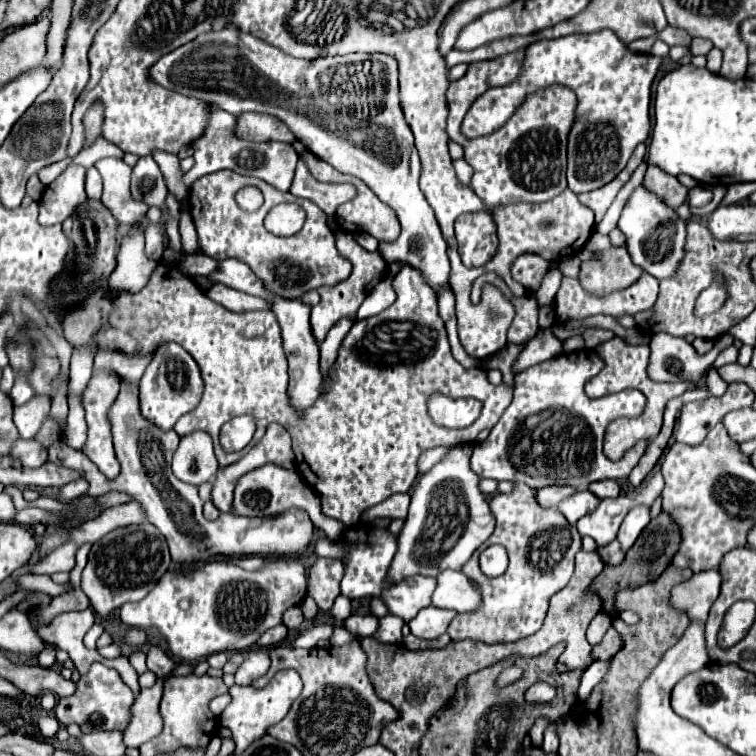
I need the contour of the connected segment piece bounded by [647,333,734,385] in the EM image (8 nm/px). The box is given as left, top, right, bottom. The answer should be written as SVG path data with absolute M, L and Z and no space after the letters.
M655 333L651 337L651 361L649 361L649 377L653 381L693 381L693 385L699 383L699 379L707 373L707 369L713 365L718 354L725 348L731 346L734 338L726 333L722 335L707 355L699 355L683 337L673 337L667 333Z

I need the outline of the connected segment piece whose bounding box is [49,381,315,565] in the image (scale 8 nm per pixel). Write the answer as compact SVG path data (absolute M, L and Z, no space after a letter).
M121 381L119 395L109 409L109 423L113 429L115 453L121 463L121 475L117 479L105 479L85 455L65 445L65 441L57 441L49 447L49 461L79 471L91 485L91 489L87 491L87 495L91 497L99 497L107 491L125 491L133 495L143 505L149 523L153 523L165 535L173 561L181 565L193 565L195 561L207 561L215 555L283 557L303 553L311 545L315 525L301 509L289 509L275 517L237 517L233 513L221 513L217 521L207 521L201 513L201 497L197 495L197 487L181 483L171 473L171 457L179 445L179 435L173 429L157 429L157 425L141 417L137 383Z

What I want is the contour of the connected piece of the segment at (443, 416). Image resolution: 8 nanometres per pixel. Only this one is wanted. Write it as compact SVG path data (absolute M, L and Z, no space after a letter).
M433 393L427 399L427 413L439 427L465 427L479 417L481 403L475 399L451 399L443 393Z

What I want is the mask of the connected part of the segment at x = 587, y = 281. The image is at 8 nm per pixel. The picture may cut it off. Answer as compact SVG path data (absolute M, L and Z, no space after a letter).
M611 247L597 255L599 259L583 263L579 273L583 289L597 297L627 289L643 273L643 269L637 269L637 265L633 265L625 247Z

